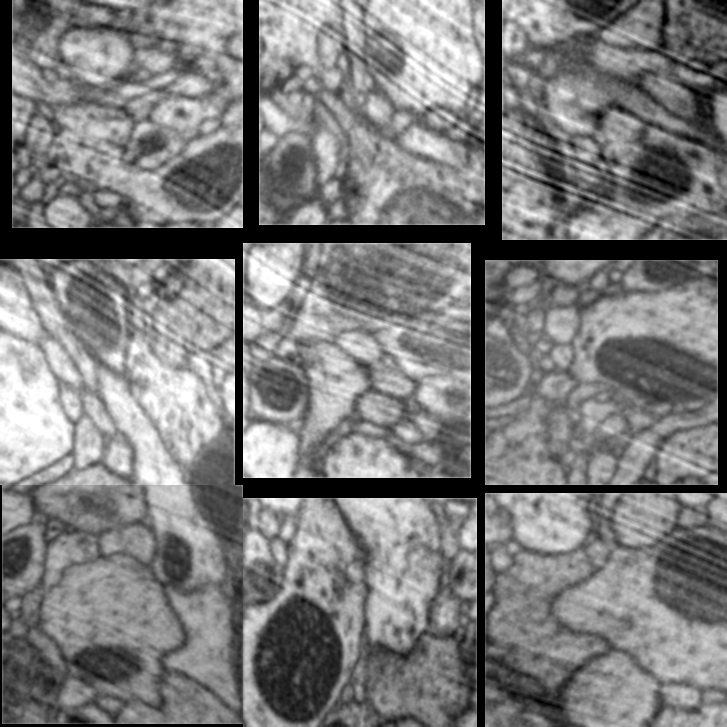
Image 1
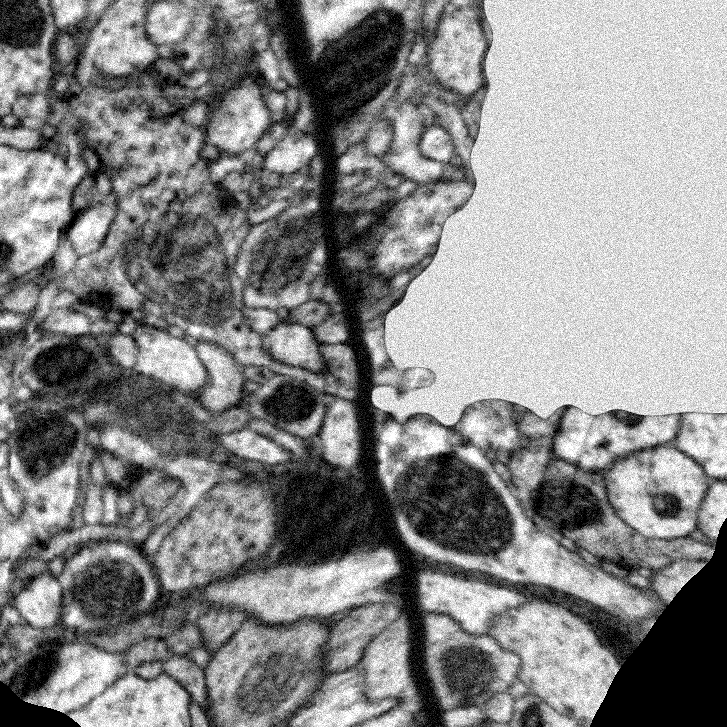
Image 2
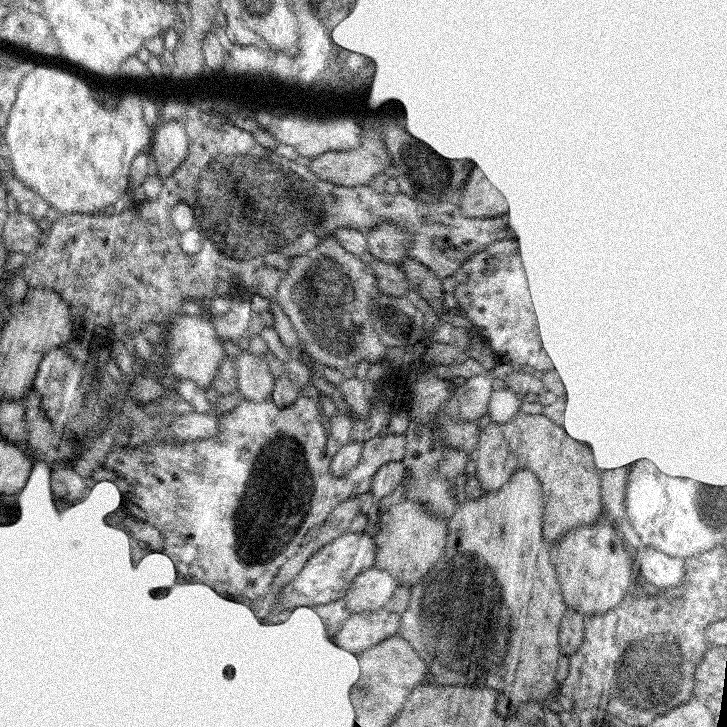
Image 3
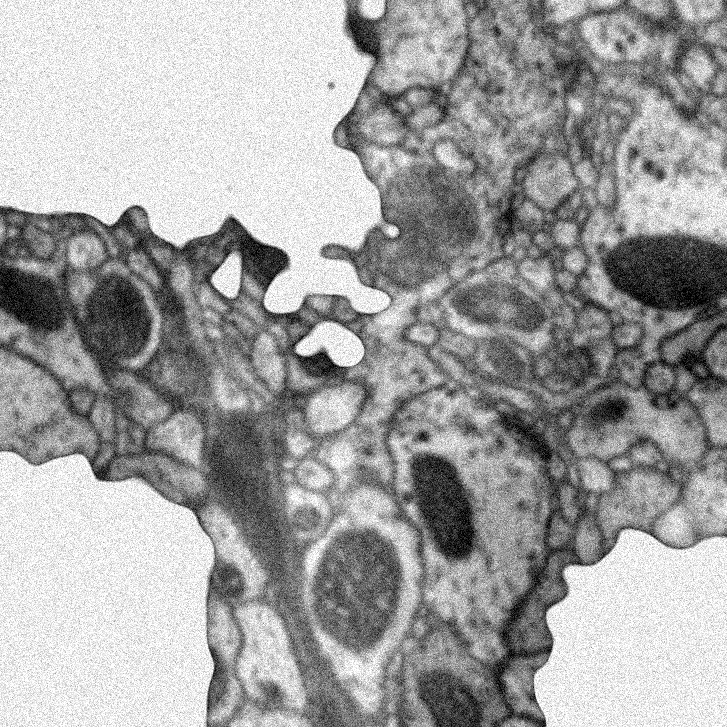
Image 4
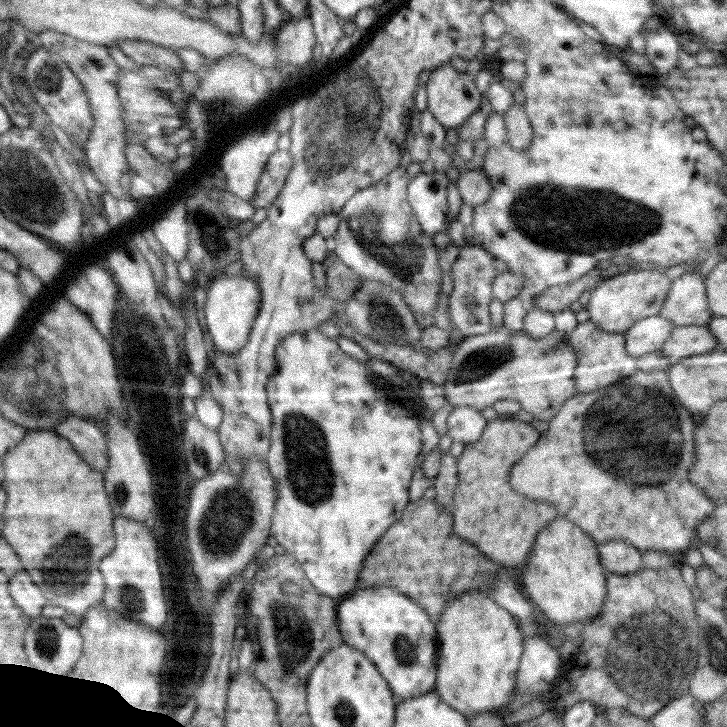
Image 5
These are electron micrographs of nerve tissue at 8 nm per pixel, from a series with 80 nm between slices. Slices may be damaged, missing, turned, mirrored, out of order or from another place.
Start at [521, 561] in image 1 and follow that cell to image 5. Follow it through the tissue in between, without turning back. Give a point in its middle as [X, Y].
[485, 508]

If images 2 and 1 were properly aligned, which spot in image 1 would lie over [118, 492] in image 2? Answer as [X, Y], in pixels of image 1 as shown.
[162, 293]

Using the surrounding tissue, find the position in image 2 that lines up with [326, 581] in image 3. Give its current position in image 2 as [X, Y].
[466, 41]

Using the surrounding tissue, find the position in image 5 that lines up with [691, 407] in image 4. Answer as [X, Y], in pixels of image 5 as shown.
[560, 355]

